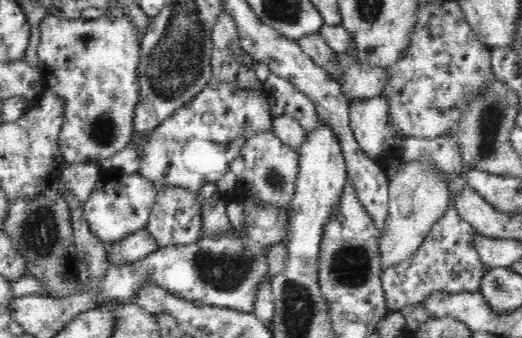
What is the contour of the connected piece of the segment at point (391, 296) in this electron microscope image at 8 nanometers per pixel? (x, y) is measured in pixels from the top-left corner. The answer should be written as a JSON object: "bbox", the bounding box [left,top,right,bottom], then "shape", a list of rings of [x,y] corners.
{"bbox":[381,204,490,314],"shape":[[[452,204],[431,227],[414,257],[386,268],[381,274],[389,313],[400,314],[404,306],[423,302],[432,292],[466,293],[480,290],[482,277],[490,268],[480,260],[478,251],[473,247],[473,236],[478,232],[459,217]]]}

